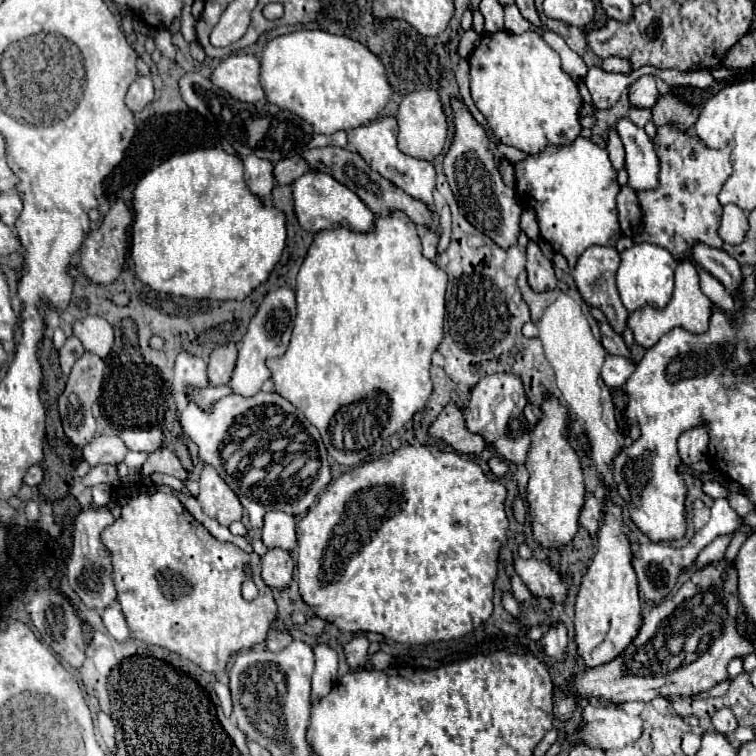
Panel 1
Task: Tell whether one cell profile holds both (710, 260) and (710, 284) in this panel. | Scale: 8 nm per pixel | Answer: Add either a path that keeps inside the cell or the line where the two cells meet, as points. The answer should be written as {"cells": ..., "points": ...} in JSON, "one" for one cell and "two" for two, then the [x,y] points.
{"cells":"two","points":[[689,254],[698,265],[704,267],[706,271],[709,271],[716,277],[727,289],[727,292],[733,296]]}

